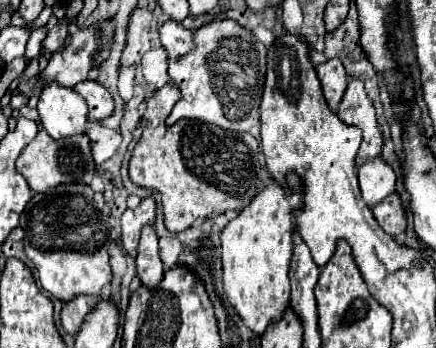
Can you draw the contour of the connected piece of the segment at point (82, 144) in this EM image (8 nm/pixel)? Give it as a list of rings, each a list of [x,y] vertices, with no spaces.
[[[41,129],[35,135],[35,139],[25,147],[25,151],[17,157],[17,173],[21,173],[27,179],[33,193],[47,191],[59,183],[87,183],[89,185],[95,175],[95,163],[91,157],[87,135],[75,135],[63,141],[53,141],[47,135],[47,131]]]

